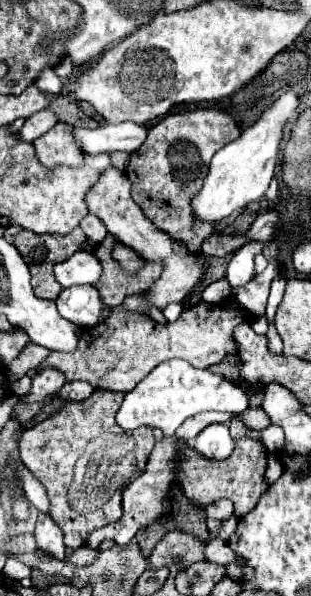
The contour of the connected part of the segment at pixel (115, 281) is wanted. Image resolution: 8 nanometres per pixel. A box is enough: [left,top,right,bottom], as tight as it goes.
[95,235,163,307]

